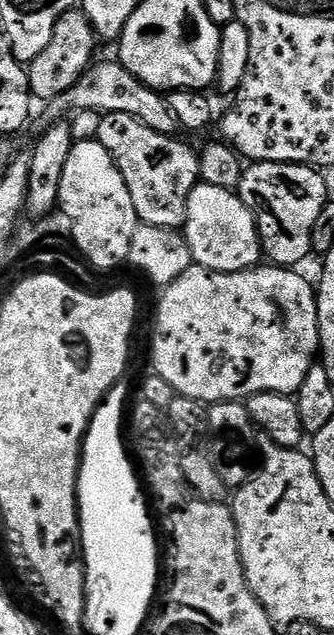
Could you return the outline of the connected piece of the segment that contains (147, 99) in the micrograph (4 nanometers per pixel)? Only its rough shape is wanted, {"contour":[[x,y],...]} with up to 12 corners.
{"contour":[[112,60],[47,105],[49,121],[94,110],[130,114],[176,136],[167,99]]}

